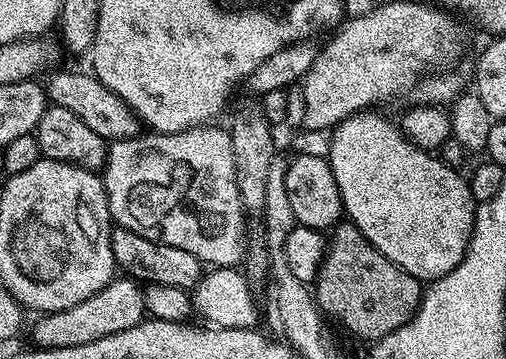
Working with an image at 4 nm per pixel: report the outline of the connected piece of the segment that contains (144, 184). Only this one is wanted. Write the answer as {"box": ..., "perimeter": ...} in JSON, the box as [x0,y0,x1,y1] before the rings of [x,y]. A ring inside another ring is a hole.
{"box":[104,125,246,267],"perimeter":[[[218,125],[205,127],[193,127],[187,131],[177,131],[171,135],[161,133],[142,133],[137,139],[115,139],[109,144],[106,152],[106,165],[104,168],[104,182],[106,184],[106,196],[110,206],[110,218],[117,226],[128,229],[137,235],[143,235],[149,239],[155,239],[157,243],[164,245],[176,245],[176,249],[188,249],[201,259],[203,264],[214,267],[238,267],[241,264],[242,254],[246,251],[246,219],[244,208],[240,201],[240,193],[236,185],[236,161],[232,157],[232,141],[229,130],[222,131]]]}

